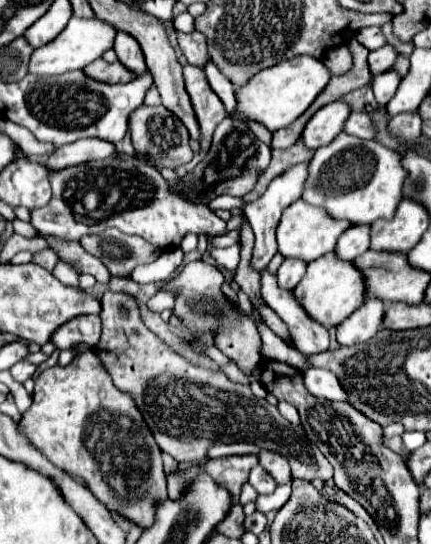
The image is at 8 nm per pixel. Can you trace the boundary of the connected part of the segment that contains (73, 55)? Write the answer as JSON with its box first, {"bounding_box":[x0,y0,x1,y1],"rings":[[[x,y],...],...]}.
{"bounding_box":[27,17,115,77],"rings":[[[71,17],[71,21],[67,23],[67,27],[61,31],[61,35],[57,35],[51,43],[43,45],[41,49],[35,49],[31,59],[29,59],[29,67],[27,71],[31,75],[41,75],[41,77],[49,77],[49,75],[63,75],[65,71],[77,71],[83,69],[87,63],[99,59],[103,55],[103,51],[113,47],[113,39],[115,39],[115,27],[111,27],[109,23],[93,17],[93,19],[79,19],[79,17]]]}

